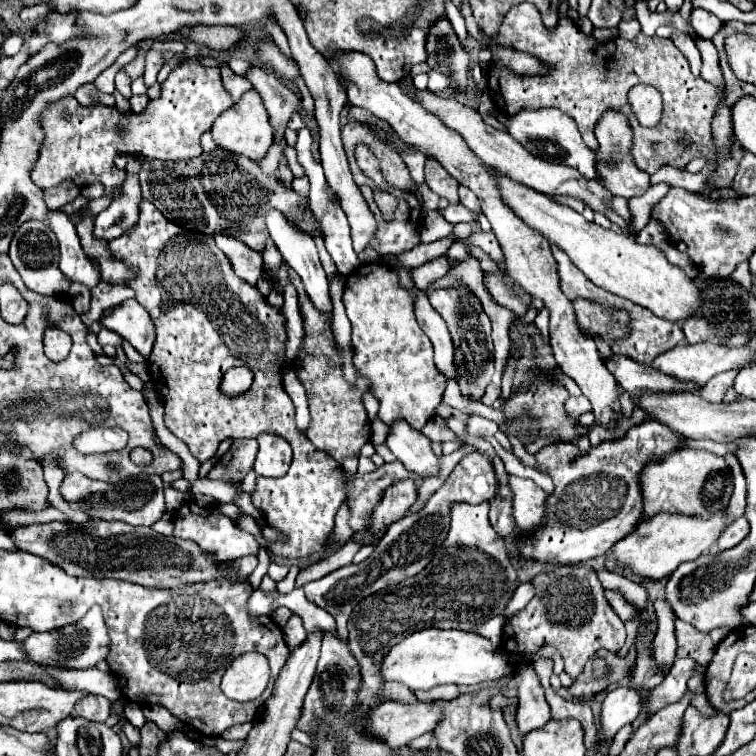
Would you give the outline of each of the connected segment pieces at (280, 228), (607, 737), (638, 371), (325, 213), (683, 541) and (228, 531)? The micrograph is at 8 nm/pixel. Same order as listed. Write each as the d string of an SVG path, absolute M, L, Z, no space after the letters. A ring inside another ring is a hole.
M278 209L266 211L264 219L266 219L266 227L268 227L268 233L270 233L272 241L276 243L278 251L282 253L282 259L300 275L300 279L304 281L306 293L312 299L312 303L316 305L316 309L322 309L322 311L330 313L332 303L330 303L330 295L328 295L328 279L326 279L326 273L322 269L322 263L318 259L318 251L316 251L316 245L314 245L312 237L306 231L302 231L300 227L296 227L294 223L290 223Z
M616 687L608 691L600 711L602 743L610 743L624 725L630 725L640 715L642 709L644 709L644 697L640 695L640 691L630 687Z
M610 355L604 363L608 371L614 375L616 383L628 393L638 393L638 391L668 391L670 393L670 391L696 389L694 383L680 383L678 379L672 379L670 375L664 375L632 359L624 359L622 355Z
M300 129L298 131L298 145L296 145L295 150L297 153L298 162L304 167L306 171L306 176L310 181L310 191L309 191L309 200L312 203L312 211L316 213L316 221L324 233L324 241L326 241L326 249L328 253L332 255L334 263L336 263L336 269L338 273L342 275L350 275L358 265L358 255L354 253L352 249L352 237L350 237L350 227L348 227L348 221L346 221L346 215L342 211L342 207L338 203L332 201L330 193L328 193L328 183L324 175L323 168L320 164L317 164L312 157L311 152L312 145L312 135L308 129Z
M718 511L712 519L696 519L686 515L670 515L660 513L656 517L644 519L634 527L630 535L620 539L610 551L616 557L618 565L624 571L630 571L648 579L664 579L668 577L680 563L694 561L702 553L706 553L720 533L724 531L724 511Z
M184 503L174 517L174 535L182 539L192 539L196 541L206 553L216 555L220 561L234 561L236 557L242 555L256 555L260 545L254 539L254 535L238 529L230 517L222 515L218 509L204 509L198 507L196 503Z

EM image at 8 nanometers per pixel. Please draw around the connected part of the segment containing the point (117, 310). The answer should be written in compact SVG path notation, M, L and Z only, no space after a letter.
M126 299L112 309L112 313L102 315L100 323L118 335L122 335L138 353L146 359L154 345L154 323L148 311L134 299Z

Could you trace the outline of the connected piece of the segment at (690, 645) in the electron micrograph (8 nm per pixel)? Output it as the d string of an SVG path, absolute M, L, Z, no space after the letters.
M674 619L674 625L676 625L676 639L678 639L678 657L690 657L706 667L716 649L712 639L680 619Z

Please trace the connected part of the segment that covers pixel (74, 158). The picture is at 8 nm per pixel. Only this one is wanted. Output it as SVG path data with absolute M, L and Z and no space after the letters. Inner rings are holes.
M192 57L176 67L162 83L160 99L150 101L148 109L140 115L122 117L114 107L104 105L84 107L74 97L66 97L58 103L48 105L48 109L42 113L46 139L40 149L38 163L32 169L32 181L40 189L56 187L66 177L80 187L100 181L106 193L118 189L114 193L116 197L120 195L120 187L124 183L124 171L116 169L114 165L116 155L142 155L146 159L160 161L198 157L202 153L202 133L206 133L216 117L220 117L234 103L220 83L220 69L204 67L198 59L200 57ZM62 111L68 111L70 117L64 119ZM122 129L126 129L128 133L124 135Z

